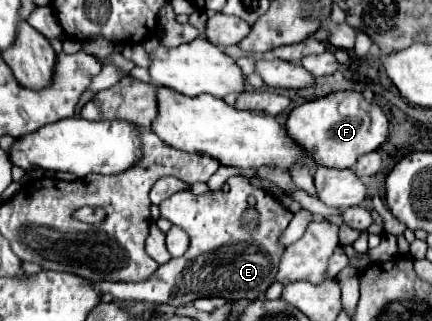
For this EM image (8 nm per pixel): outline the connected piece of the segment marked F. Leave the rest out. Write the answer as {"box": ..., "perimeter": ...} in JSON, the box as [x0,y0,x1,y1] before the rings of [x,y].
{"box":[285,91,389,169],"perimeter":[[[337,91],[307,101],[289,113],[285,127],[289,135],[301,141],[313,159],[317,159],[317,165],[335,169],[353,167],[361,155],[377,151],[389,135],[389,119],[383,109],[375,103],[367,103],[359,91]]]}

